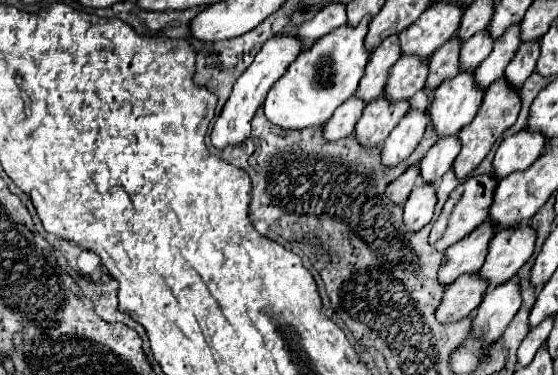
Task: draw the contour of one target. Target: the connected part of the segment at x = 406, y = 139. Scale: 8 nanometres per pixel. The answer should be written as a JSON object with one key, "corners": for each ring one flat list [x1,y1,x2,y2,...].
{"corners":[[410,108,402,120,396,124,396,128,390,132,382,146,382,160,386,166,396,166,402,160,406,160,418,142,424,136,424,130,428,126,428,116,426,112]]}

